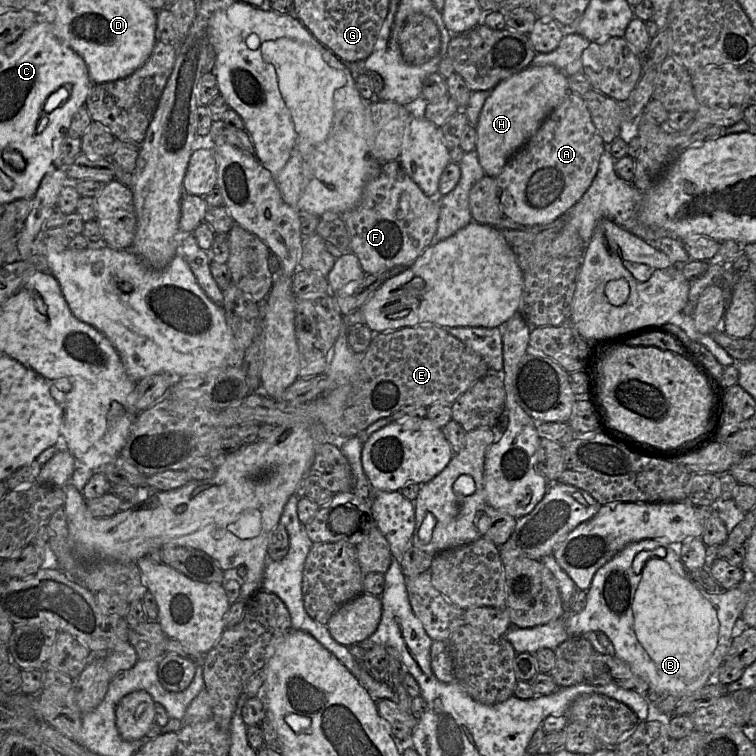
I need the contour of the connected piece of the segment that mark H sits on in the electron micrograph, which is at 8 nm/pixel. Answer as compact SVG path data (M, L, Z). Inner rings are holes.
M552 65L528 66L499 82L490 91L475 126L478 161L485 174L497 176L569 92L568 76Z

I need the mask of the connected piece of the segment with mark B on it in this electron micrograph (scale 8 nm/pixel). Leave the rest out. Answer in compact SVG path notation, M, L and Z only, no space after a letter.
M644 539L631 543L597 570L587 591L584 609L578 613L567 613L566 629L570 636L584 636L591 631L604 632L613 644L615 655L626 662L632 672L644 682L644 687L650 692L650 695L690 696L705 687L712 679L712 674L716 669L710 666L710 659L715 653L719 635L719 620L715 608L691 582L697 583L698 581L691 576L670 544L655 539Z

